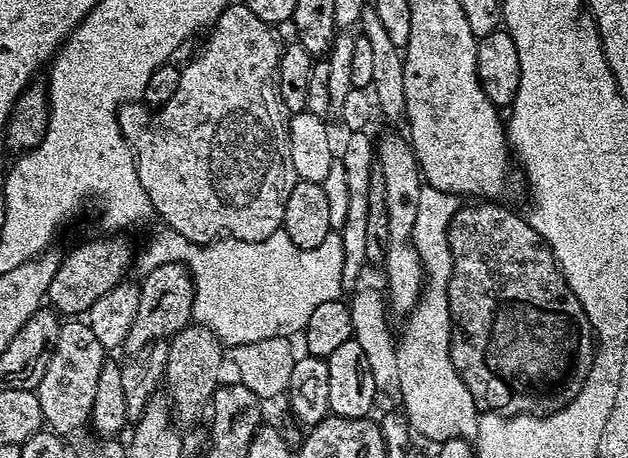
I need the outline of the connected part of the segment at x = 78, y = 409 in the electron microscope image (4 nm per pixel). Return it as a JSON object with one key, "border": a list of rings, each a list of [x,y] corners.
{"border":[[[76,318],[65,321],[59,330],[58,341],[54,352],[47,362],[46,372],[43,373],[36,393],[39,396],[39,407],[42,408],[45,425],[56,435],[68,436],[71,430],[85,430],[89,427],[95,397],[95,387],[98,384],[98,375],[104,367],[106,351],[98,341],[98,336],[88,326],[87,321]]]}

